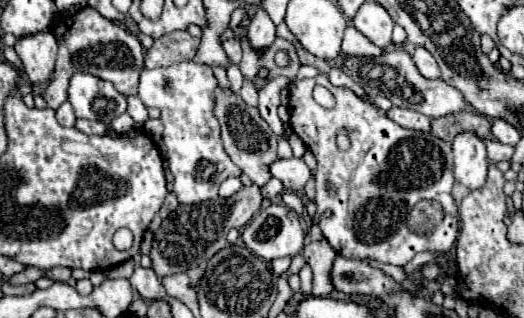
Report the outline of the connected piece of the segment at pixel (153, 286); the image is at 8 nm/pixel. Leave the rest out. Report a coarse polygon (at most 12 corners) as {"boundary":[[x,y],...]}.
{"boundary":[[134,268],[130,284],[146,300],[168,296],[152,268]]}

